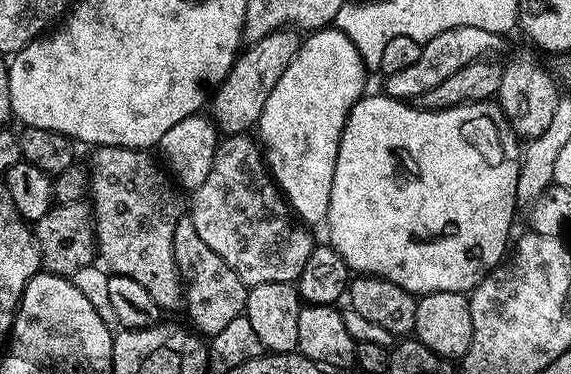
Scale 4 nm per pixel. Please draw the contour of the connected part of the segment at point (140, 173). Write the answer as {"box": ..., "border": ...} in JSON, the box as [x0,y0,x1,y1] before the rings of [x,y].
{"box":[89,146,184,312],"border":[[[123,146],[97,147],[94,163],[89,163],[90,189],[89,201],[94,212],[94,232],[96,235],[96,254],[113,273],[123,274],[136,284],[144,284],[158,309],[169,312],[183,305],[182,279],[178,276],[178,265],[174,259],[174,237],[176,224],[184,216],[184,198],[171,175],[161,165],[157,166],[146,150],[133,150]]]}

